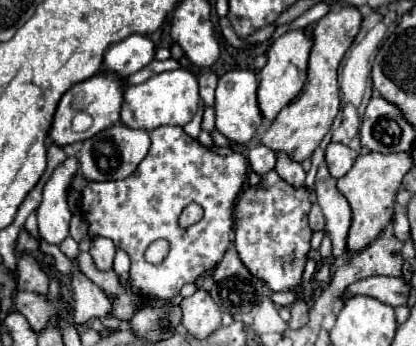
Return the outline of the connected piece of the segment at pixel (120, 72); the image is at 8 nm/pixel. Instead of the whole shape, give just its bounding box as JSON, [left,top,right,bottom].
[103,34,155,78]

